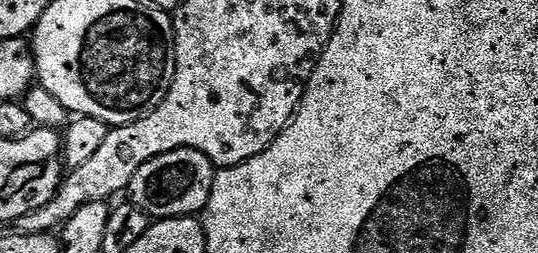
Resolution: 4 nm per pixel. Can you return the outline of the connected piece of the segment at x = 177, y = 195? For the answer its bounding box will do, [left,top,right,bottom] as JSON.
[127,149,218,219]

